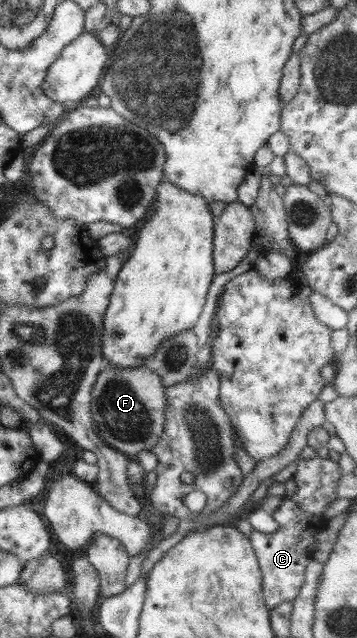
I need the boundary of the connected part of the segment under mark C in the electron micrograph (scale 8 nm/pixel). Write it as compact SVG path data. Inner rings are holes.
M319 456L301 459L297 462L297 471L292 476L297 485L293 496L285 496L275 512L273 520L277 522L277 531L261 534L257 531L249 536L250 543L257 556L261 572L261 588L265 596L265 604L275 608L282 602L292 602L300 593L304 583L304 572L311 560L310 549L316 536L326 528L327 520L323 513L337 499L337 484L341 470L336 458L325 459Z

